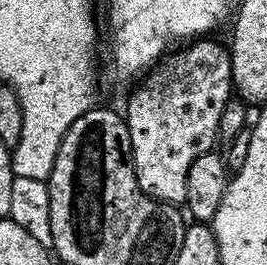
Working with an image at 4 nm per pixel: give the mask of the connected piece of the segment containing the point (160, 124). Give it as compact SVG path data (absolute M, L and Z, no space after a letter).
M195 38L175 47L169 54L141 77L138 89L130 96L124 107L124 119L130 135L130 158L134 173L144 190L156 200L182 202L186 198L188 166L200 158L200 154L211 151L218 140L220 114L224 114L232 99L232 66L230 49L225 43L217 44L214 38Z

